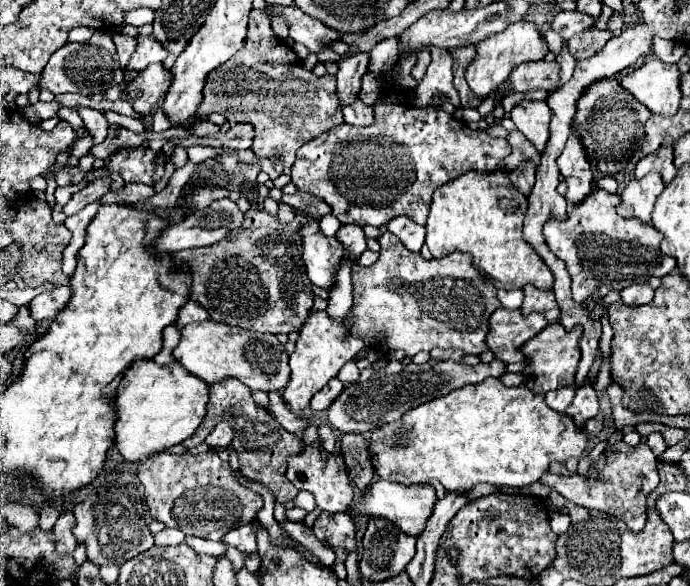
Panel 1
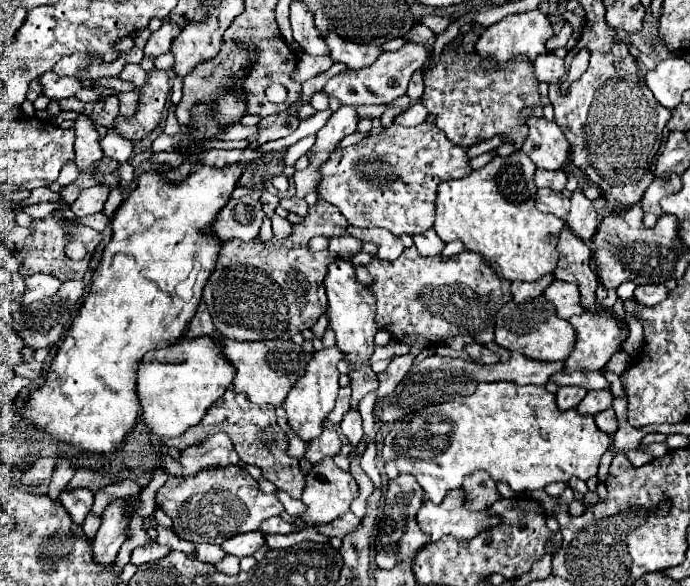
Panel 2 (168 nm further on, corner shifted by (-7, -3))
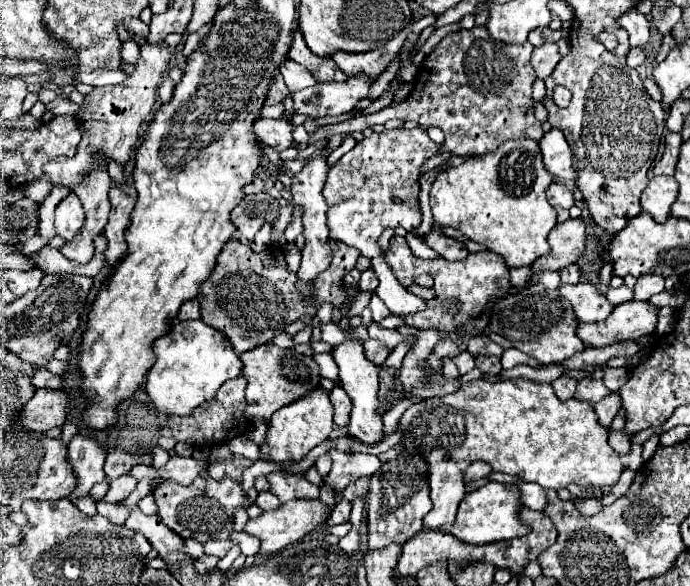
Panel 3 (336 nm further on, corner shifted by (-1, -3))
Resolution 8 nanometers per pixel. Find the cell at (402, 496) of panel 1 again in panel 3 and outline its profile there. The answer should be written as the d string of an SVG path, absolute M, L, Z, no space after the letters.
M487 483L481 489L465 493L465 497L459 503L457 517L453 525L445 525L441 531L451 533L453 537L465 541L465 543L491 543L491 541L501 541L501 539L513 539L513 537L523 537L527 535L527 527L523 527L517 521L517 507L521 505L519 501L519 489L513 485L503 485L503 483Z

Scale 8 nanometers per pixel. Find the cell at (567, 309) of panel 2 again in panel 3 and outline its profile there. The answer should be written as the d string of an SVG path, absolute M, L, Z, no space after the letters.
M563 283L559 285L559 295L571 303L575 319L583 323L603 321L613 309L613 305L605 299L605 295L597 291L597 287L591 283L577 283L577 285Z

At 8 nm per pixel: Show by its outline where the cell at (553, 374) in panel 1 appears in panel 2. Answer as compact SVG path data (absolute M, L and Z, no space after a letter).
M597 311L597 313L583 313L577 317L571 317L569 323L577 329L577 343L573 353L565 361L565 373L571 371L597 371L607 361L615 351L621 349L623 341L629 337L629 325L627 319L617 319L615 313L609 311Z

